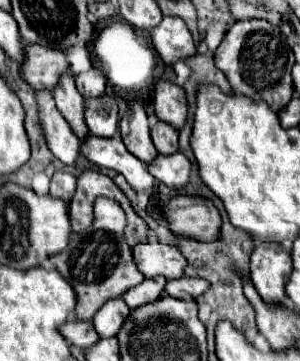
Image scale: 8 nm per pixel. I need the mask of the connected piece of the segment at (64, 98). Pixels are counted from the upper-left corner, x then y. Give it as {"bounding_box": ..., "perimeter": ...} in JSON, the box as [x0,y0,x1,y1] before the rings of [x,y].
{"bounding_box":[54,73,90,141],"perimeter":[[[70,73],[62,75],[62,81],[60,81],[58,87],[54,89],[54,99],[56,99],[58,111],[60,111],[62,117],[72,125],[72,131],[76,133],[76,137],[78,137],[80,141],[84,141],[90,133],[88,133],[86,123],[84,123],[84,111],[82,111],[84,99],[82,99],[82,95],[76,91],[74,75],[70,75]]]}

